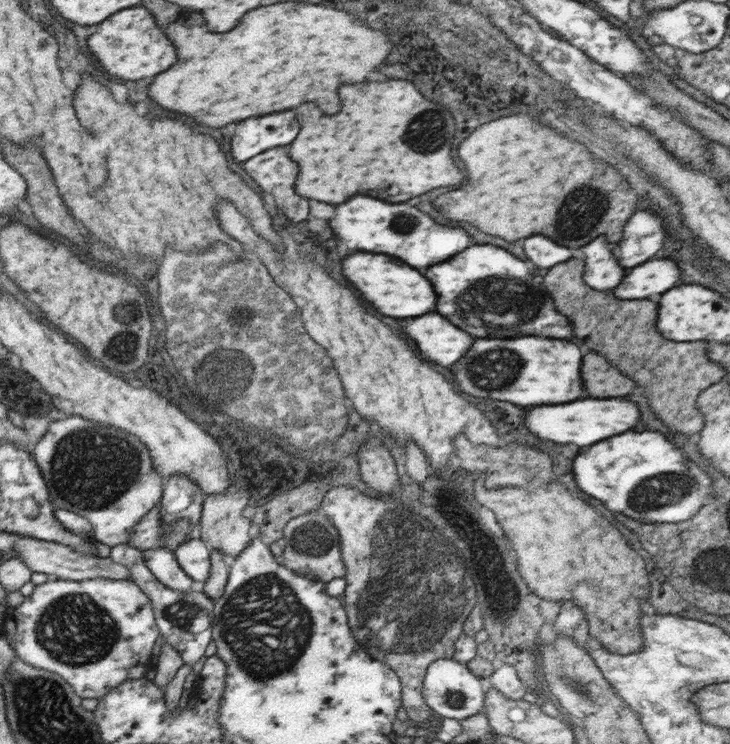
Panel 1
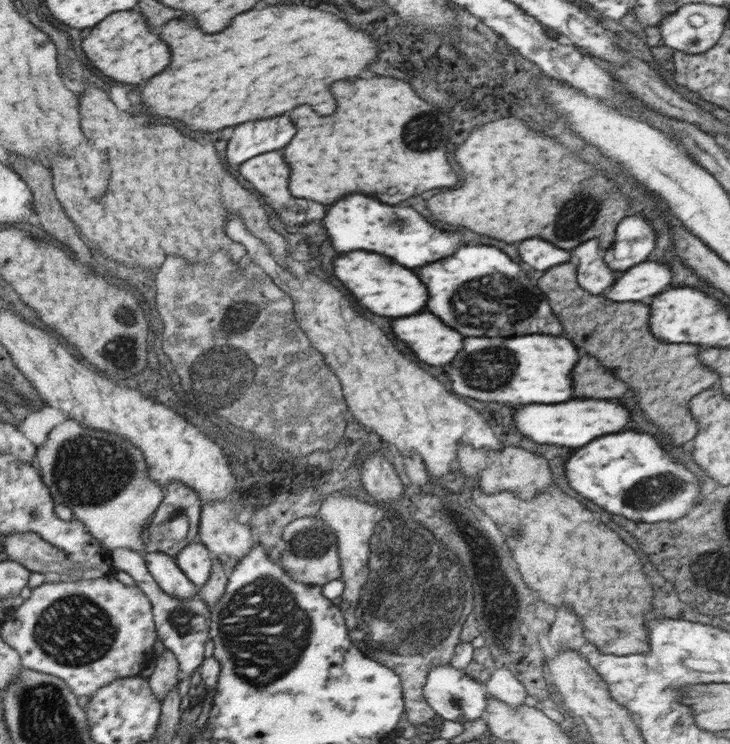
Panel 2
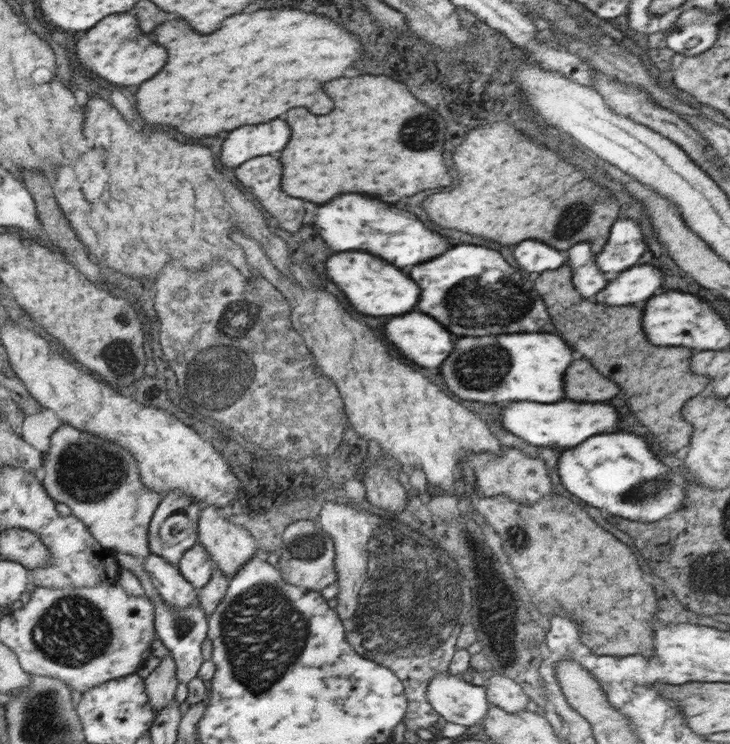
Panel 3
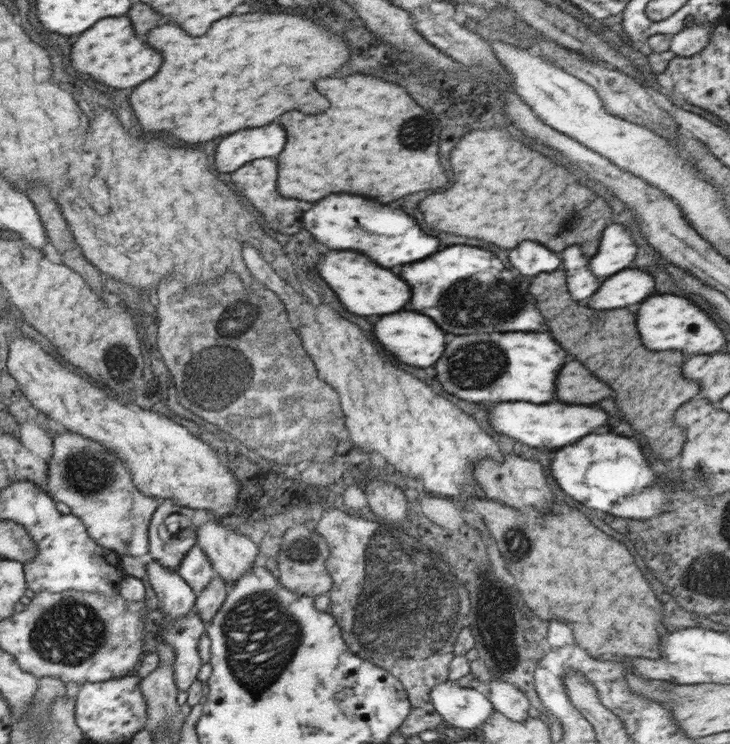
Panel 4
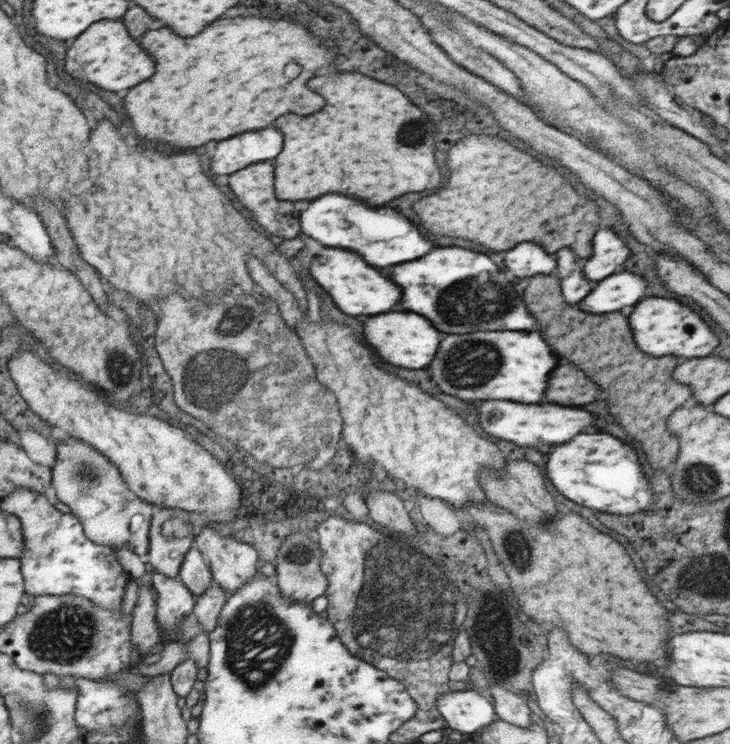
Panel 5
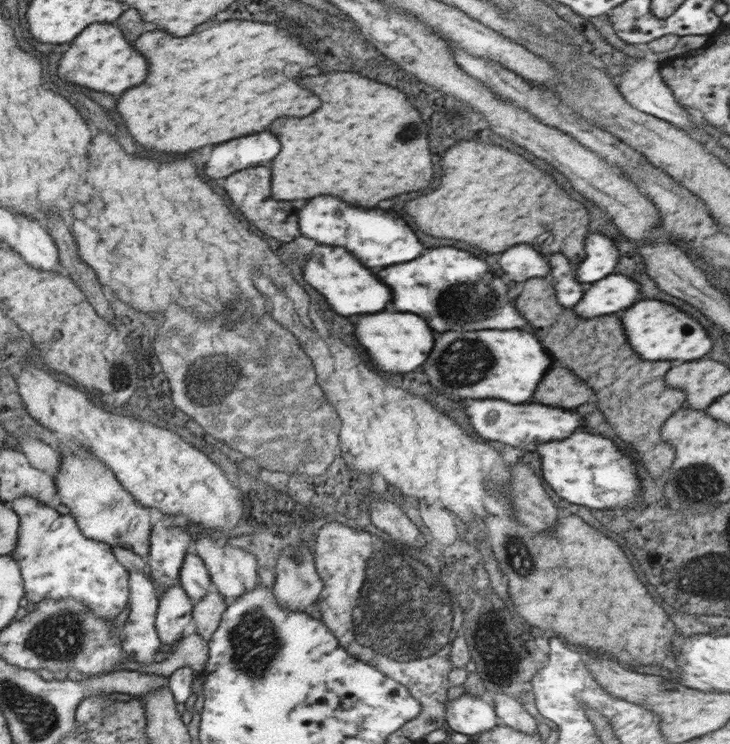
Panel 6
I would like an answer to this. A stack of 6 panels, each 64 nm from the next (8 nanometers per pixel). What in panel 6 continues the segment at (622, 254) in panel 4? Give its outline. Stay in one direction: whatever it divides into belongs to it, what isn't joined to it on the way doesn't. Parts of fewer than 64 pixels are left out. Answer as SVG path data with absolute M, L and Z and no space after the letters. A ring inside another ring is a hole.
M591 232L584 238L584 260L576 265L576 279L594 283L611 275L622 253L614 239L604 233Z

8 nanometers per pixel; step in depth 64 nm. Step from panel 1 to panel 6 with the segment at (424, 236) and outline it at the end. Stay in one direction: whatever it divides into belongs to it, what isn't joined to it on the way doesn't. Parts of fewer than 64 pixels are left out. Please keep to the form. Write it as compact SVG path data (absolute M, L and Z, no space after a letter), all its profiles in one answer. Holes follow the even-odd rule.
M334 196L312 198L298 212L300 232L308 238L314 238L320 244L342 246L360 258L364 266L390 266L418 258L424 252L424 244L418 240L414 230L398 216L388 210L364 210L350 206L344 200L336 200Z

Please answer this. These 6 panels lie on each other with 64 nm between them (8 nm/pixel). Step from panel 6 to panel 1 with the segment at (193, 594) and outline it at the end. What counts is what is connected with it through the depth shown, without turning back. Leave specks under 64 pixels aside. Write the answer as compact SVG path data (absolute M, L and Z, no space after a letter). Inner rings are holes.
M200 539L186 540L173 550L180 568L198 585L202 585L208 578L211 569L210 550Z

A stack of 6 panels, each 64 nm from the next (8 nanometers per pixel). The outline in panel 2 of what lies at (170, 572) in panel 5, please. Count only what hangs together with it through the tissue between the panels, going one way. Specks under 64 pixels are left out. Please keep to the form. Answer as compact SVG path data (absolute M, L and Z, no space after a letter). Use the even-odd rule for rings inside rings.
M178 481L167 484L164 491L163 502L154 514L154 521L151 522L150 542L156 544L156 550L176 557L180 546L166 544L166 538L162 538L162 526L172 518L187 517L190 520L190 534L186 536L186 542L194 540L199 528L203 503L200 500L200 495L194 489L190 489L188 485Z

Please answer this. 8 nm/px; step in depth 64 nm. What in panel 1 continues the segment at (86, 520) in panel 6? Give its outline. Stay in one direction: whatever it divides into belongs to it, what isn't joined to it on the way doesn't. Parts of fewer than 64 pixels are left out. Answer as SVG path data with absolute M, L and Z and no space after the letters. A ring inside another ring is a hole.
M80 416L58 420L52 422L42 435L32 456L44 477L54 509L64 508L88 519L94 529L92 538L108 546L128 543L142 519L162 502L166 479L154 469L146 444L142 444L138 436L120 428L102 426Z

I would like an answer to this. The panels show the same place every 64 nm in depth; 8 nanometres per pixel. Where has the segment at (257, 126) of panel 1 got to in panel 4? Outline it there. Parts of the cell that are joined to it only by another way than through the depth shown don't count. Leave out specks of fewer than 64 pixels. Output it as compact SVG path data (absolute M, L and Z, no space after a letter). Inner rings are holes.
M280 124L238 130L236 134L226 136L218 144L216 166L225 173L234 173L250 160L280 154L284 144L286 144L286 132Z

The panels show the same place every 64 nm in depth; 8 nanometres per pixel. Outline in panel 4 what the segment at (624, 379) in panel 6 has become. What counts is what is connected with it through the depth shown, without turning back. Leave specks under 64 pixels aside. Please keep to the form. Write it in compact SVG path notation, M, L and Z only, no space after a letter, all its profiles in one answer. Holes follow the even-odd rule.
M562 268L534 276L528 292L544 315L548 333L566 349L571 360L583 362L613 390L616 402L613 414L619 407L632 428L648 436L656 458L664 458L665 462L680 453L686 444L686 433L674 421L675 413L701 392L699 382L688 380L680 373L680 367L688 356L676 349L654 351L642 345L636 329L636 313L626 307L596 309L572 299L566 285L566 271Z

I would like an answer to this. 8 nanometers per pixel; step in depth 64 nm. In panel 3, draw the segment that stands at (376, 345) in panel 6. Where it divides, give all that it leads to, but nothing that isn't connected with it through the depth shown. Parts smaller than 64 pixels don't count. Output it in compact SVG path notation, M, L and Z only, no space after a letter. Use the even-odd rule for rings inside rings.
M410 312L404 316L390 318L384 326L384 334L386 334L386 340L392 342L406 358L412 358L412 362L426 368L440 366L442 360L448 358L448 354L454 350L454 344L456 344L456 336L452 332L444 330L440 322L436 322L428 314L420 314L420 312Z

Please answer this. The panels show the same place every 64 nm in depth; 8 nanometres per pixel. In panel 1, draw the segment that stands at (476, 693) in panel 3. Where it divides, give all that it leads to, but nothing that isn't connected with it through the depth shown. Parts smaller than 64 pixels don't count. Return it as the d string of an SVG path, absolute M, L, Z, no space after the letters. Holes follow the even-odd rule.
M453 657L439 658L428 666L422 683L422 695L434 713L444 718L462 720L478 714L484 708L486 695L480 680L481 677L472 674L466 663L460 663Z

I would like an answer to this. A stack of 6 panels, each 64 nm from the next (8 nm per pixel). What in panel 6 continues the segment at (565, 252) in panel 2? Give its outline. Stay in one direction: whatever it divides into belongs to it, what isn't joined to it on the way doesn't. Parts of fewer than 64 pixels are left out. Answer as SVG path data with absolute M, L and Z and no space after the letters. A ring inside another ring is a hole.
M528 244L512 246L510 250L506 250L502 254L502 258L498 262L500 262L504 274L515 282L522 282L534 277L545 277L550 270L546 255L534 250Z

